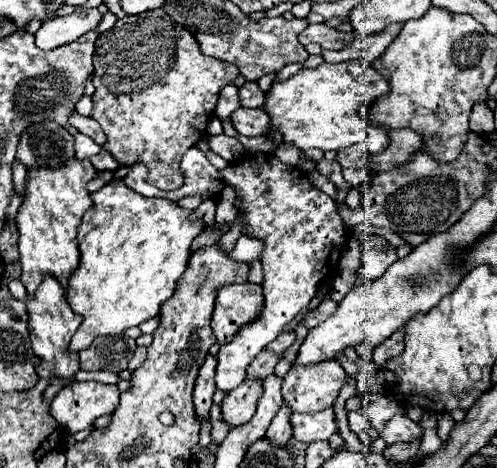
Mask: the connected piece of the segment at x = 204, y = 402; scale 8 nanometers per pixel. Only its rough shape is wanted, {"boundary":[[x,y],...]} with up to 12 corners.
{"boundary":[[207,356],[195,382],[197,418],[209,416],[217,358]]}

